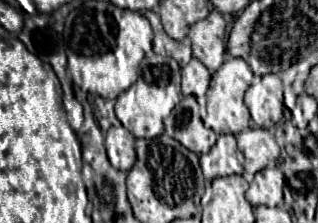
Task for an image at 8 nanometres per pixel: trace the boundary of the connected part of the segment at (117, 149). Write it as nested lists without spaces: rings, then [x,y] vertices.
[[[114,125],[106,133],[106,151],[110,163],[120,171],[130,171],[136,163],[136,149],[134,149],[134,135],[124,129],[122,125]]]

